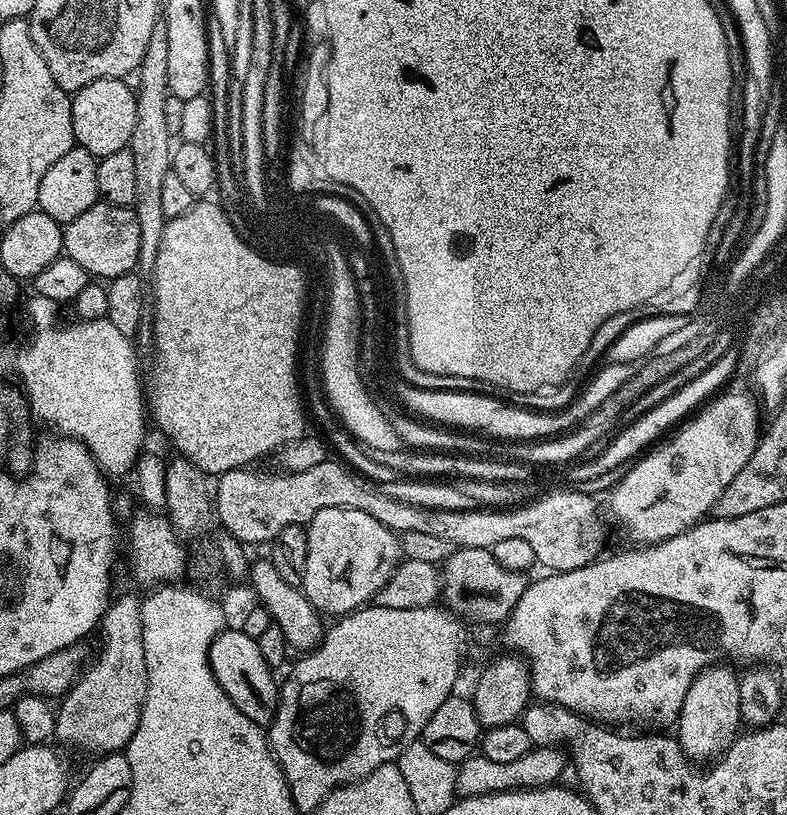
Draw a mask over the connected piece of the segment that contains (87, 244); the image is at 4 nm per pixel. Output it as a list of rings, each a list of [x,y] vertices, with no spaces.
[[[98,202],[86,210],[86,214],[78,214],[74,222],[63,225],[64,250],[63,255],[74,258],[92,278],[111,278],[133,271],[137,267],[138,218],[131,207],[123,208]]]

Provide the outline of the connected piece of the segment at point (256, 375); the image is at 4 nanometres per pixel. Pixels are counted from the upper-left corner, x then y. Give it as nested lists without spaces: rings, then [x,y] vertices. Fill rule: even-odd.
[[[208,202],[193,203],[186,214],[178,214],[178,218],[167,221],[162,230],[162,244],[158,246],[154,270],[150,273],[150,323],[154,349],[156,348],[156,365],[152,368],[152,381],[149,384],[147,381],[146,384],[146,404],[151,419],[153,416],[157,426],[172,439],[173,446],[180,451],[177,453],[189,460],[199,472],[219,478],[223,472],[255,465],[255,460],[260,460],[271,452],[279,453],[288,444],[305,435],[306,404],[298,383],[298,353],[302,348],[300,323],[304,320],[306,306],[300,300],[302,281],[297,272],[289,267],[273,267],[272,264],[257,259],[257,256],[248,251],[248,247],[244,247],[242,238],[235,232],[225,209],[219,203],[204,203]]]

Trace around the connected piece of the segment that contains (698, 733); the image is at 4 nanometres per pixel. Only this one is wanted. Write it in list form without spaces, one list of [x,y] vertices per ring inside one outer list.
[[[713,666],[699,672],[686,690],[686,698],[682,702],[680,719],[678,721],[678,739],[680,749],[688,755],[689,760],[712,762],[723,756],[724,751],[731,746],[742,728],[738,694],[740,693],[740,676],[732,673],[731,667]]]

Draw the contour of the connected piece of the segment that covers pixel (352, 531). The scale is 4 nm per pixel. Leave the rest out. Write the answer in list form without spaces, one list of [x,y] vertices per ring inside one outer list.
[[[327,508],[318,510],[314,518],[306,525],[308,541],[306,542],[306,574],[302,591],[316,611],[328,618],[347,616],[357,608],[365,607],[390,578],[392,571],[400,565],[402,553],[400,536],[392,532],[378,518],[370,518],[370,514],[362,514],[362,510],[353,508]]]

